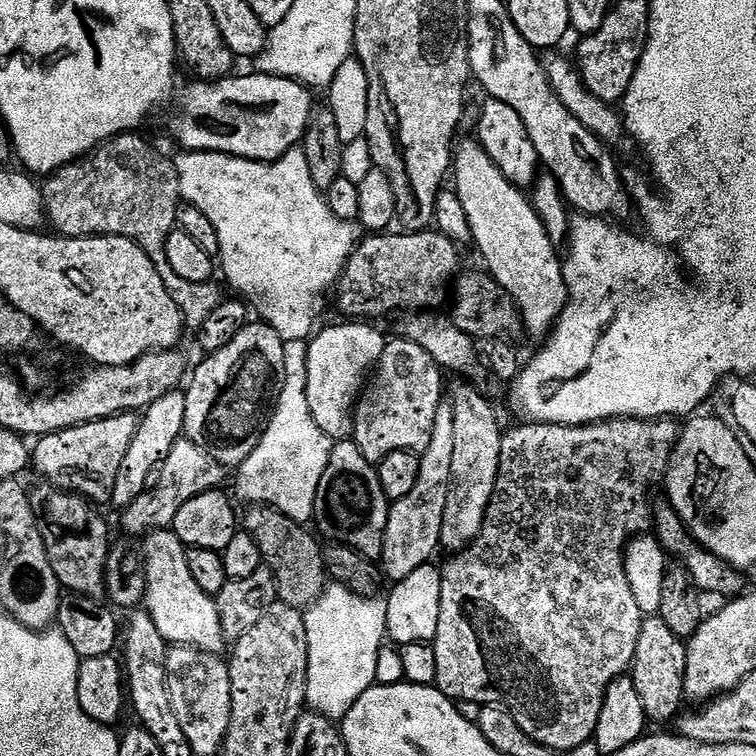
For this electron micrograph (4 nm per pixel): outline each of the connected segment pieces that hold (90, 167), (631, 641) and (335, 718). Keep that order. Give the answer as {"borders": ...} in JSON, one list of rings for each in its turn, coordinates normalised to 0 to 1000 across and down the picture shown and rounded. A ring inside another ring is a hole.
{"borders":[[[[185,177],[152,180],[149,185],[139,185],[126,201],[110,214],[90,218],[78,228],[70,228],[57,239],[58,284],[62,295],[70,296],[73,306],[82,312],[160,312],[176,319],[201,343],[214,373],[221,376],[233,403],[237,405],[242,422],[254,433],[263,435],[270,419],[283,410],[294,396],[294,388],[284,381],[284,374],[253,376],[241,373],[230,357],[225,357],[225,347],[220,347],[220,315],[234,300],[233,286],[241,274],[238,237],[231,216],[221,212],[206,196],[200,196]]],[[[880,553],[877,556],[807,556],[792,561],[769,561],[766,563],[754,561],[706,561],[702,558],[693,558],[689,562],[689,566],[677,566],[673,571],[671,567],[663,575],[664,601],[661,602],[661,620],[659,622],[659,632],[656,634],[656,651],[651,655],[651,661],[646,667],[646,679],[643,680],[640,694],[632,706],[632,712],[627,712],[627,717],[620,720],[612,730],[602,731],[594,739],[598,742],[590,749],[586,747],[582,758],[582,763],[585,765],[585,812],[579,815],[579,839],[574,848],[577,869],[579,870],[579,892],[577,893],[575,909],[581,910],[585,918],[595,922],[599,929],[615,926],[619,931],[630,931],[628,934],[667,937],[680,950],[680,955],[685,955],[688,964],[706,981],[712,981],[724,989],[731,989],[738,997],[749,997],[765,987],[779,983],[787,975],[788,962],[791,960],[791,944],[796,944],[796,929],[799,927],[799,919],[804,915],[804,909],[813,899],[821,898],[835,885],[836,880],[841,877],[844,844],[849,839],[849,828],[854,816],[849,807],[844,807],[844,796],[840,795],[839,783],[833,780],[833,772],[829,770],[825,731],[833,714],[858,702],[860,689],[862,687],[862,667],[860,665],[860,660],[857,661],[857,644],[861,640],[877,642],[880,639],[884,618],[889,610],[889,597],[894,594],[894,582],[901,577],[902,566],[889,553]]],[[[439,770],[430,776],[422,794],[402,810],[407,851],[405,931],[414,943],[440,955],[454,954],[468,929],[497,905],[501,862],[509,856],[513,835],[512,806],[507,792],[476,790],[458,775]]]]}

